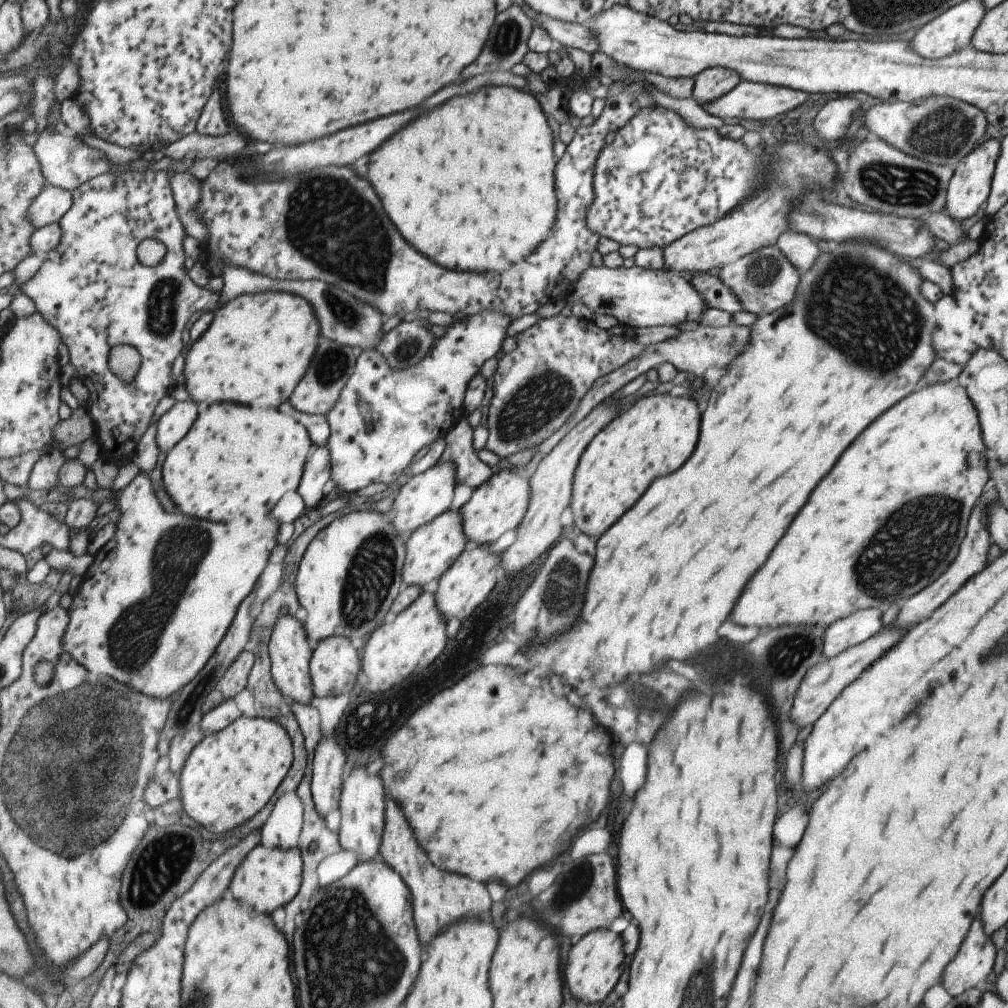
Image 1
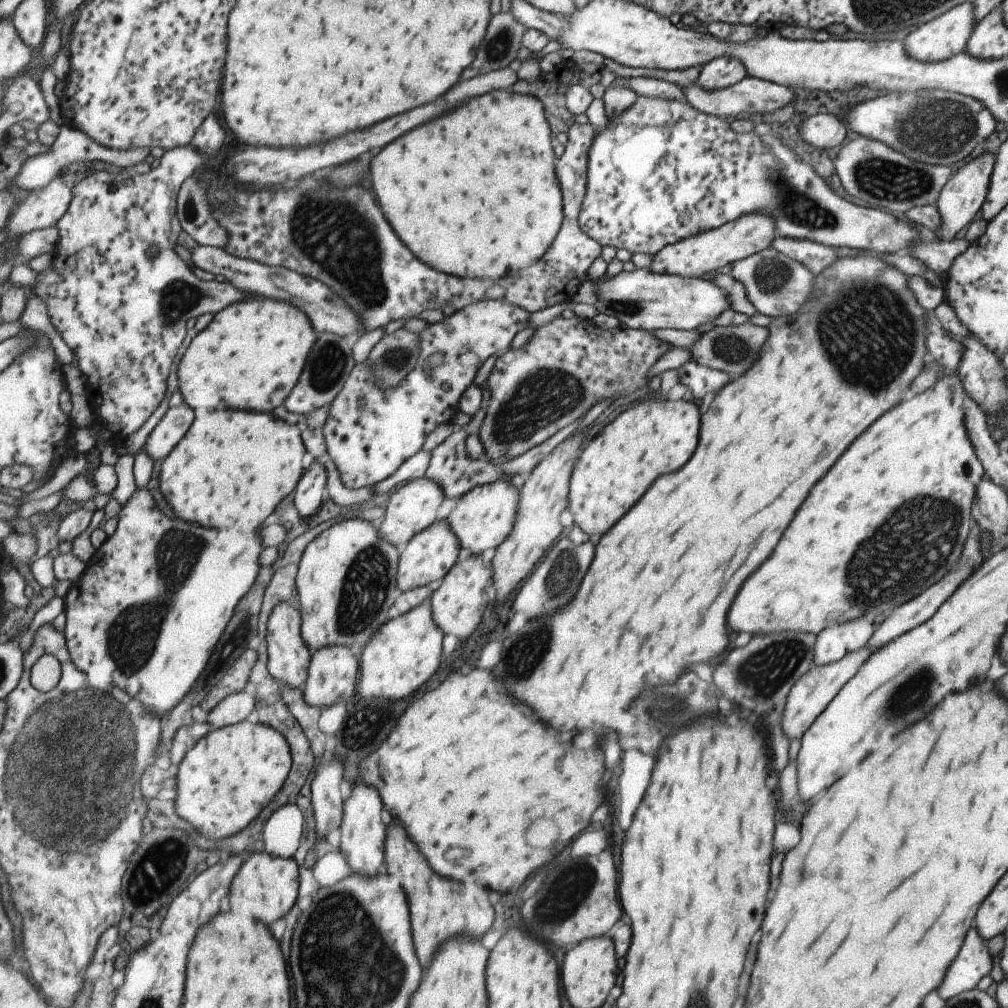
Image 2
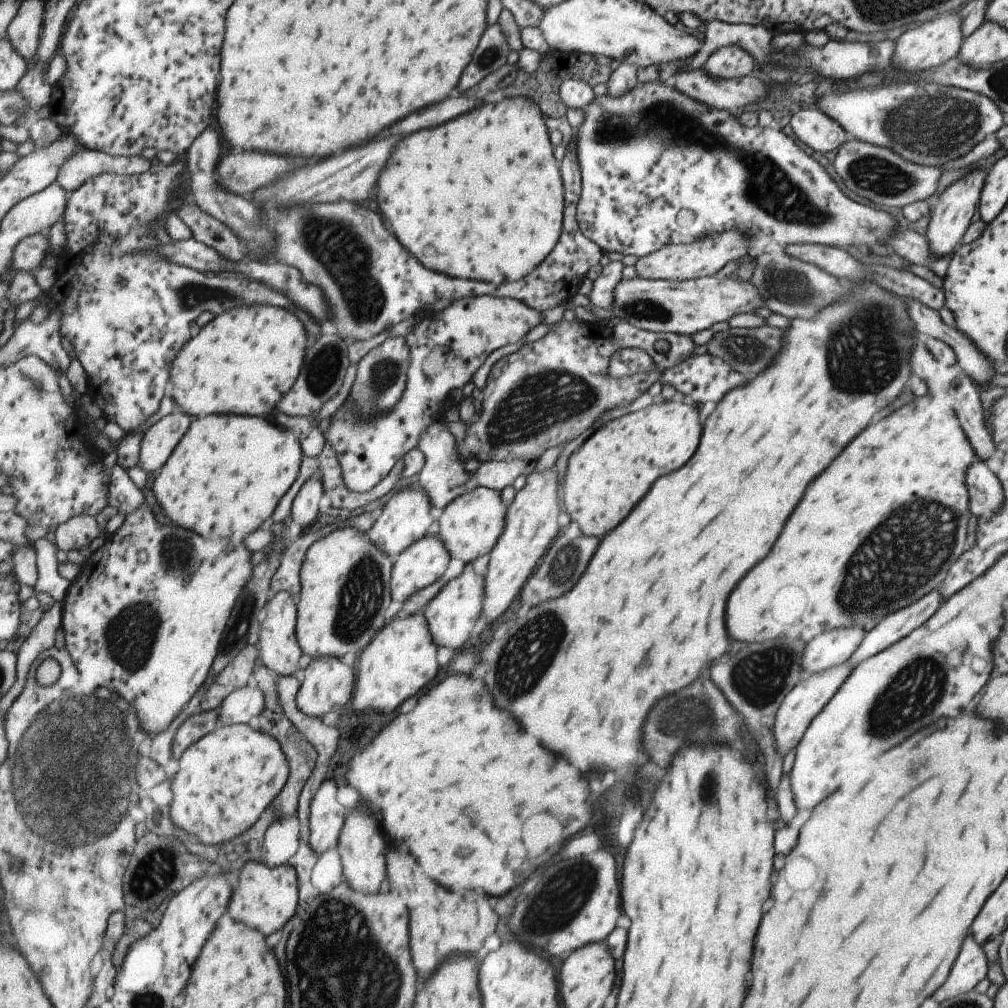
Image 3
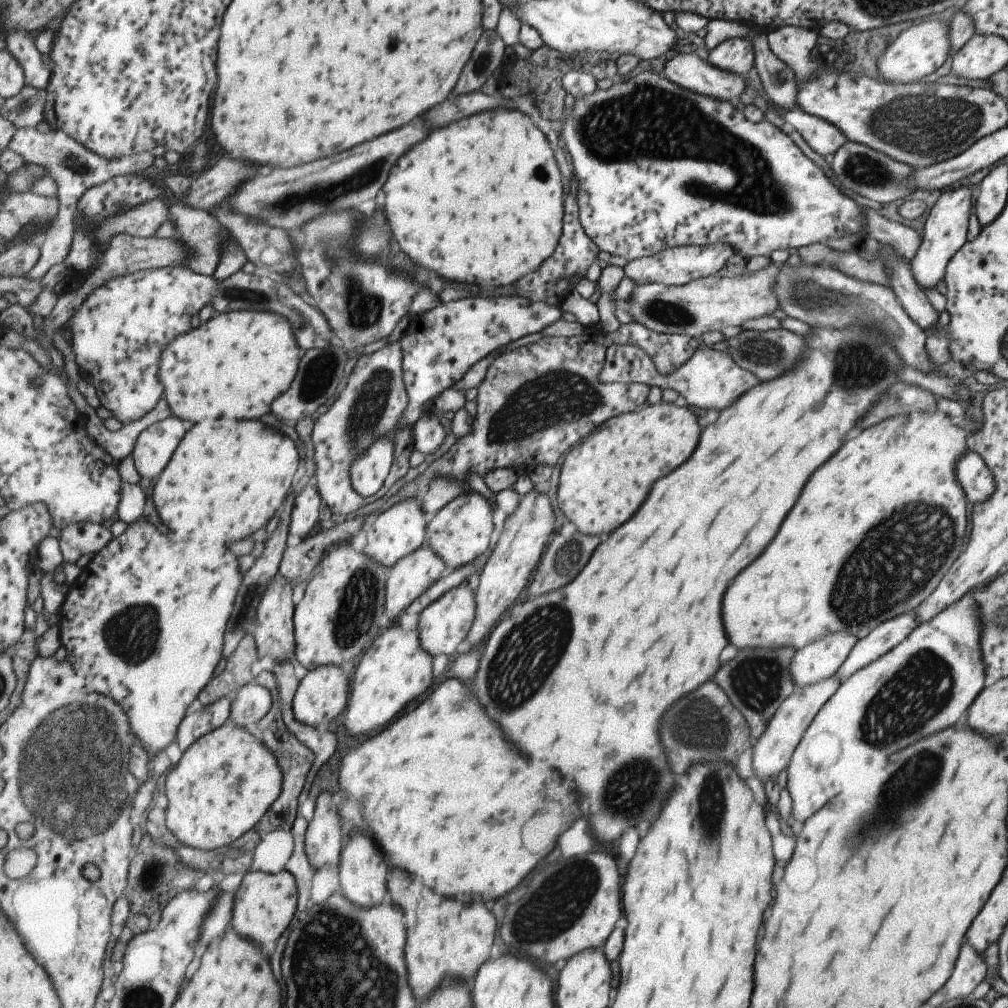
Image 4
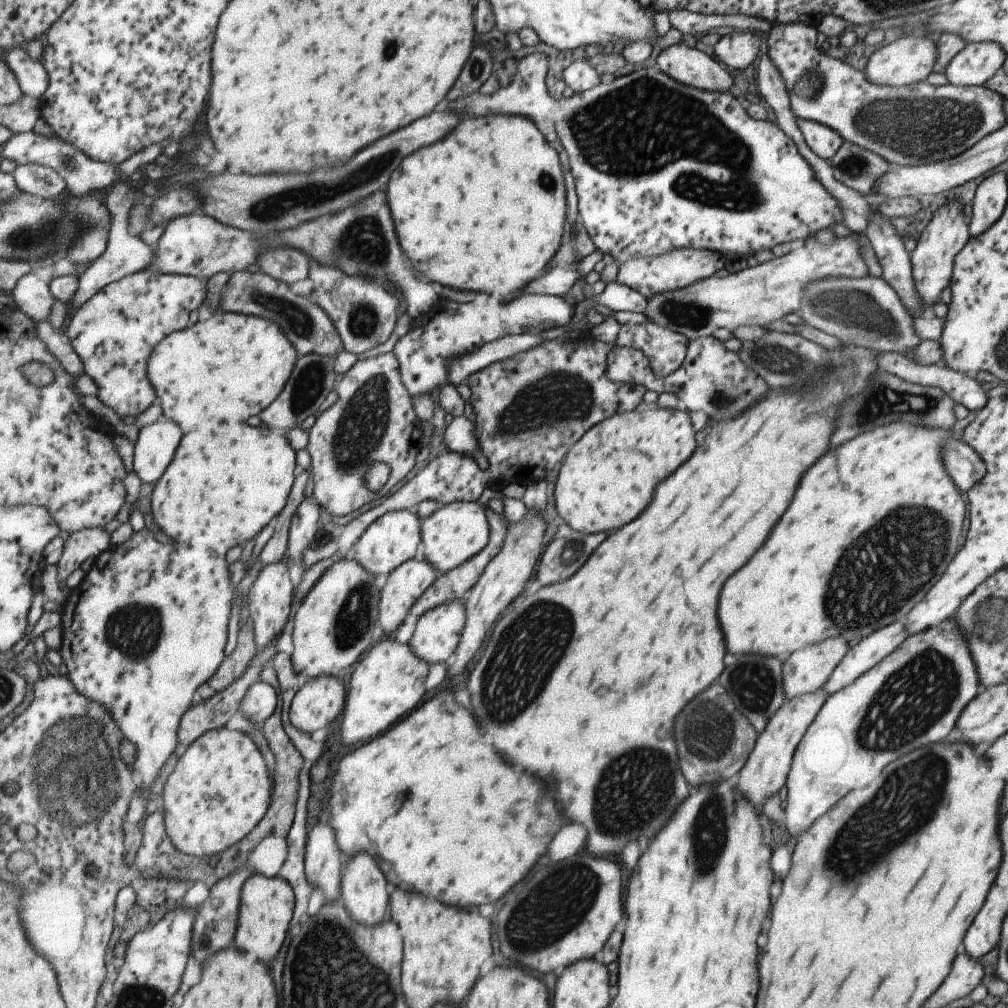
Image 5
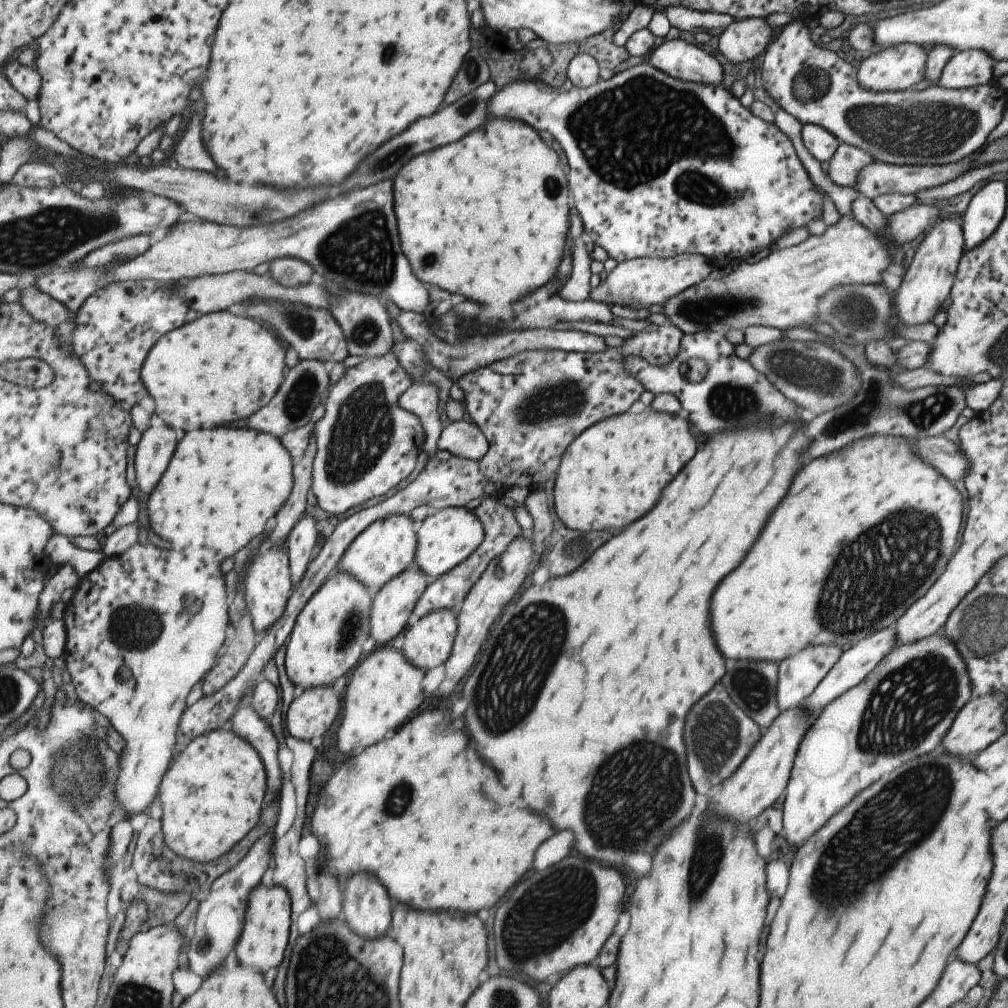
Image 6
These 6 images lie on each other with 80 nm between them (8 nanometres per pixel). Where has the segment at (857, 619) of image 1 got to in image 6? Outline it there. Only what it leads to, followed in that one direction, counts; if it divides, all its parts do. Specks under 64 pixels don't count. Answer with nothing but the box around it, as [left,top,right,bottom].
[776,645,842,711]

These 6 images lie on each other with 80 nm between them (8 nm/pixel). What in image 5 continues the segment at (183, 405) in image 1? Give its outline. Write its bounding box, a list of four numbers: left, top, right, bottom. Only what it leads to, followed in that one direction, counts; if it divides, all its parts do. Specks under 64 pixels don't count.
[133,416,184,485]

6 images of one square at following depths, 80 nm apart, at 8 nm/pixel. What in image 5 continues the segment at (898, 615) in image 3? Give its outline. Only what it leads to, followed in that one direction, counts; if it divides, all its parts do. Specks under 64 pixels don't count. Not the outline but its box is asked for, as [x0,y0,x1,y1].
[821,620,908,696]

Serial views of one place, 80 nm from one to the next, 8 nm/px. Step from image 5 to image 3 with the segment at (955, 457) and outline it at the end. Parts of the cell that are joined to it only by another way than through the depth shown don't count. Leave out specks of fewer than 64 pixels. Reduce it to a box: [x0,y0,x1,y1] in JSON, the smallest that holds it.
[964,460,1002,519]

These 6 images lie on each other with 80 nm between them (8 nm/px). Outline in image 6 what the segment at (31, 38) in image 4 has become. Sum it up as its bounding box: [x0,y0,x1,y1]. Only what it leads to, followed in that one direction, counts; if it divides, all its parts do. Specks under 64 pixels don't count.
[3,59,43,100]

